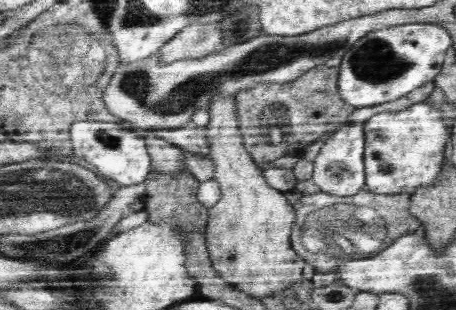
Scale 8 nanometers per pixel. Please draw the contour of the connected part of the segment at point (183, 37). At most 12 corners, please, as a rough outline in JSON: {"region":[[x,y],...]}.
{"region":[[219,23],[188,24],[155,53],[162,63],[221,47]]}

